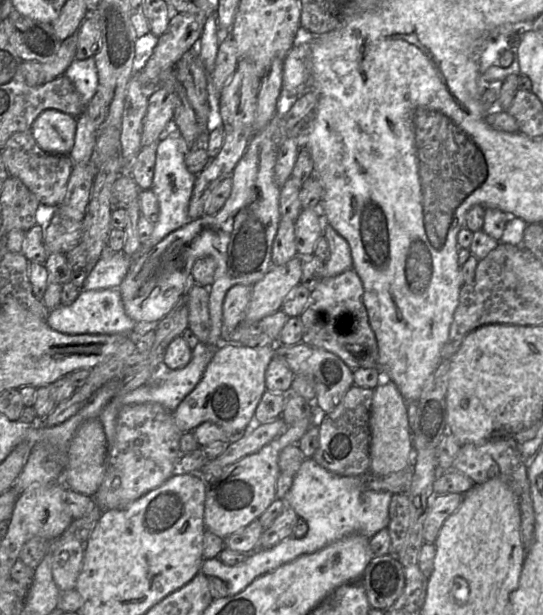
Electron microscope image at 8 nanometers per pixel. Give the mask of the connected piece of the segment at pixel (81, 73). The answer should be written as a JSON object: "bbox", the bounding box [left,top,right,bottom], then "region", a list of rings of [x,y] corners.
{"bbox":[64,58,98,106],"region":[[[94,58],[75,59],[65,71],[64,76],[75,85],[86,106],[98,90],[98,72]]]}

